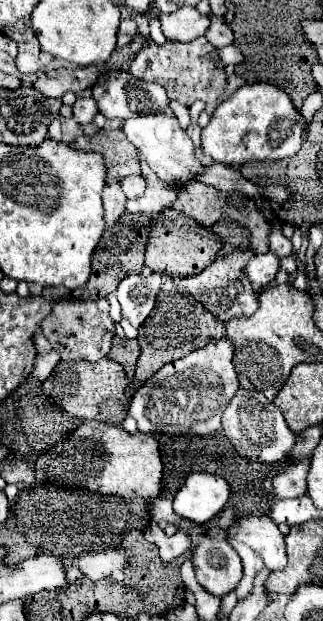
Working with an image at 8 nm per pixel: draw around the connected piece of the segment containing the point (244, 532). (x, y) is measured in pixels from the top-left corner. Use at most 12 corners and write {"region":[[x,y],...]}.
{"region":[[270,514],[236,520],[228,534],[270,570],[286,568],[284,534]]}

